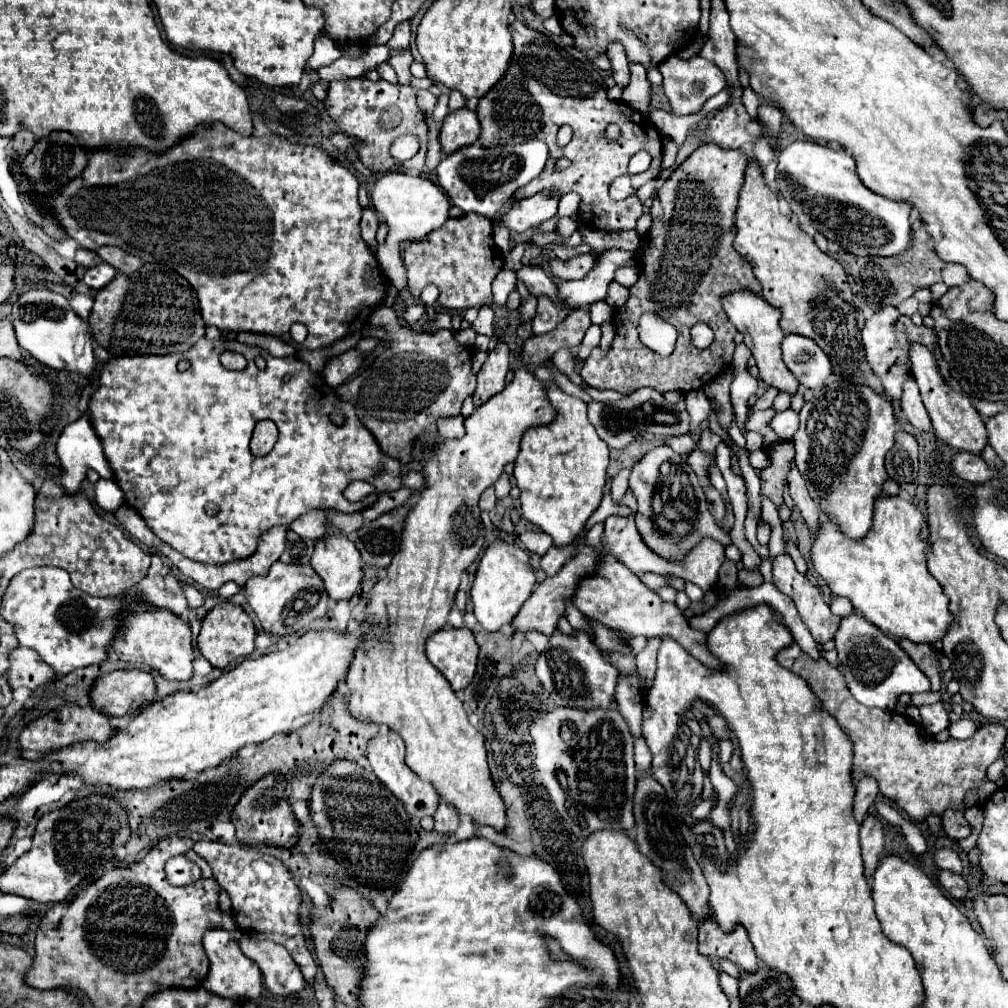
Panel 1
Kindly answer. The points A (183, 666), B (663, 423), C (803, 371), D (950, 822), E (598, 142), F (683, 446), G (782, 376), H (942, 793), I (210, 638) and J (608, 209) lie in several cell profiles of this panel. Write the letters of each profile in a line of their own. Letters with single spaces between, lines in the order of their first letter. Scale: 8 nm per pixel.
A
B
C
D
E J
F
G
H
I

